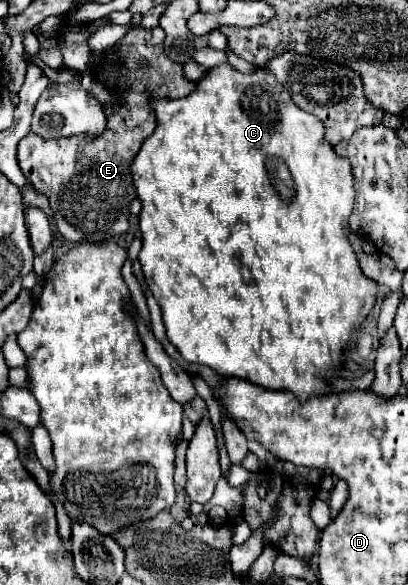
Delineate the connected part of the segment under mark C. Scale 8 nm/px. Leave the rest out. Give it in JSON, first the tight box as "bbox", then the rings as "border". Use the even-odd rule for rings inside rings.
{"bbox":[131,64,379,404],"border":[[[219,64],[197,82],[195,92],[179,100],[157,100],[153,102],[153,112],[157,114],[157,128],[153,136],[143,142],[131,166],[135,188],[143,202],[139,216],[139,226],[143,232],[143,248],[139,252],[141,268],[153,298],[161,306],[169,342],[189,364],[205,364],[221,376],[237,376],[269,390],[293,392],[301,404],[311,396],[335,394],[329,378],[339,378],[349,342],[361,328],[361,322],[365,322],[373,310],[379,292],[379,284],[363,274],[357,254],[349,242],[349,216],[353,212],[355,200],[349,162],[337,156],[333,146],[325,140],[325,128],[321,120],[295,106],[289,92],[265,68],[255,74],[241,74],[229,64]],[[243,268],[253,270],[251,286],[245,286],[243,282]]]}

